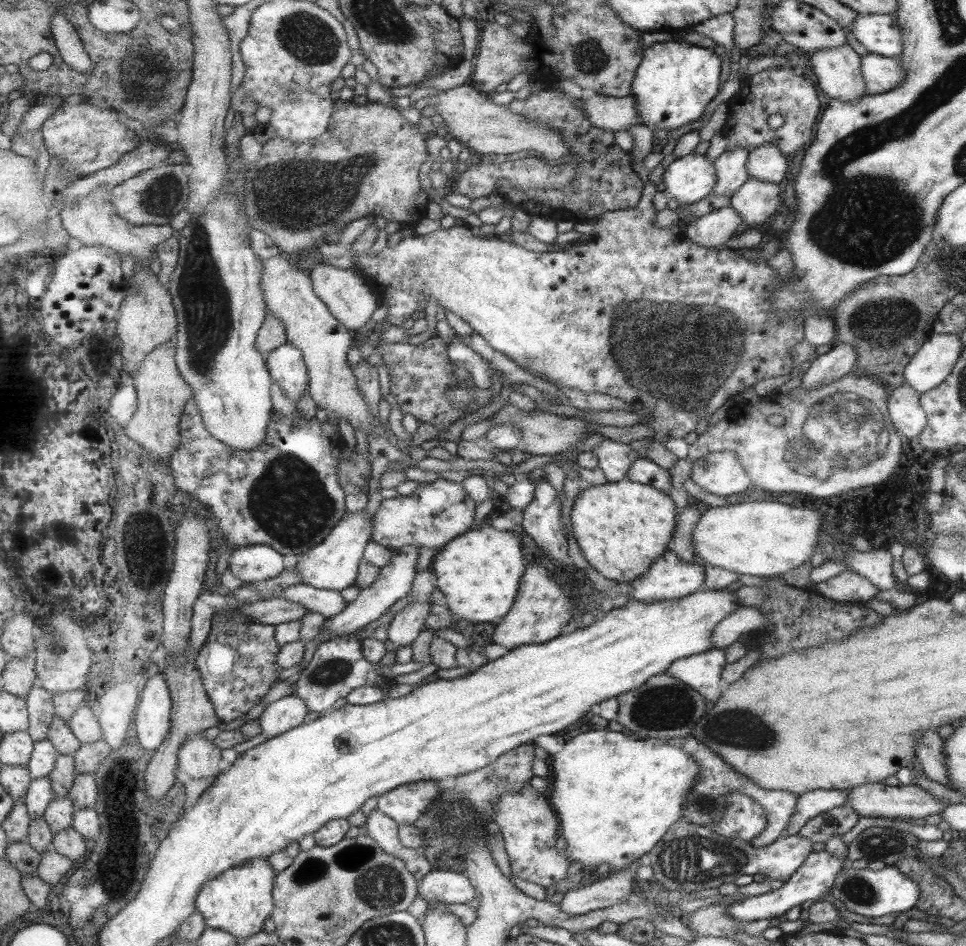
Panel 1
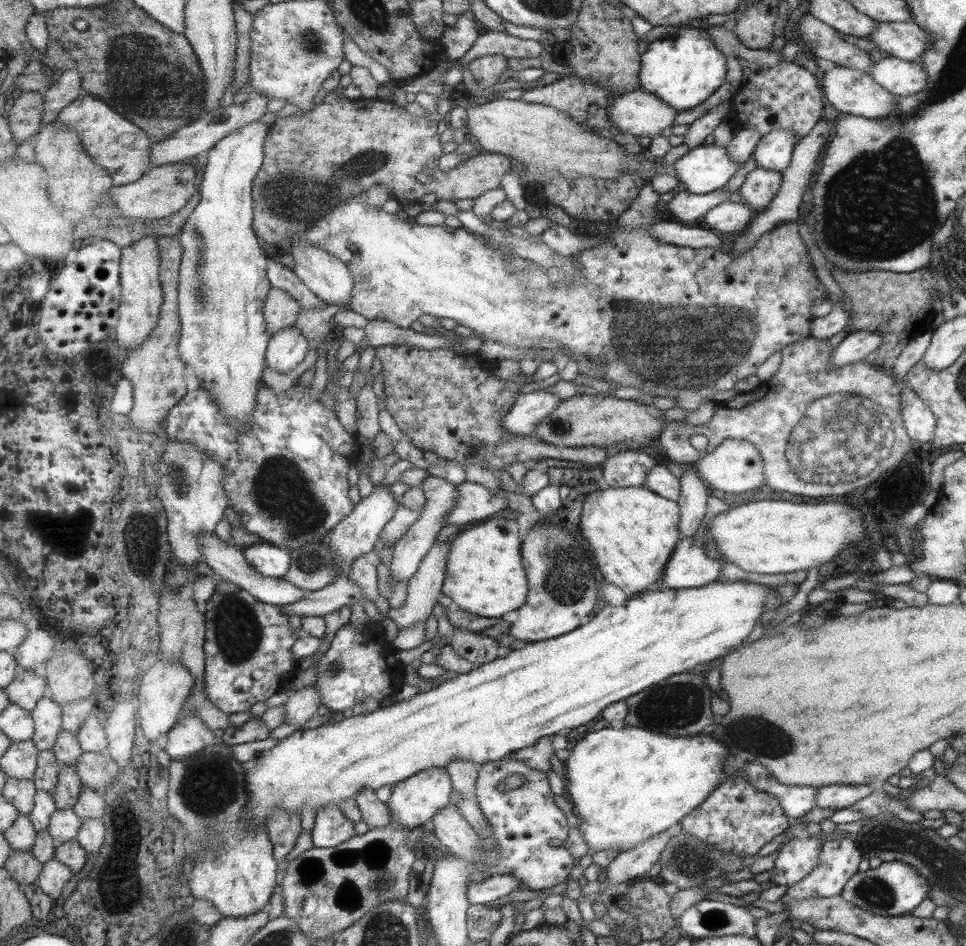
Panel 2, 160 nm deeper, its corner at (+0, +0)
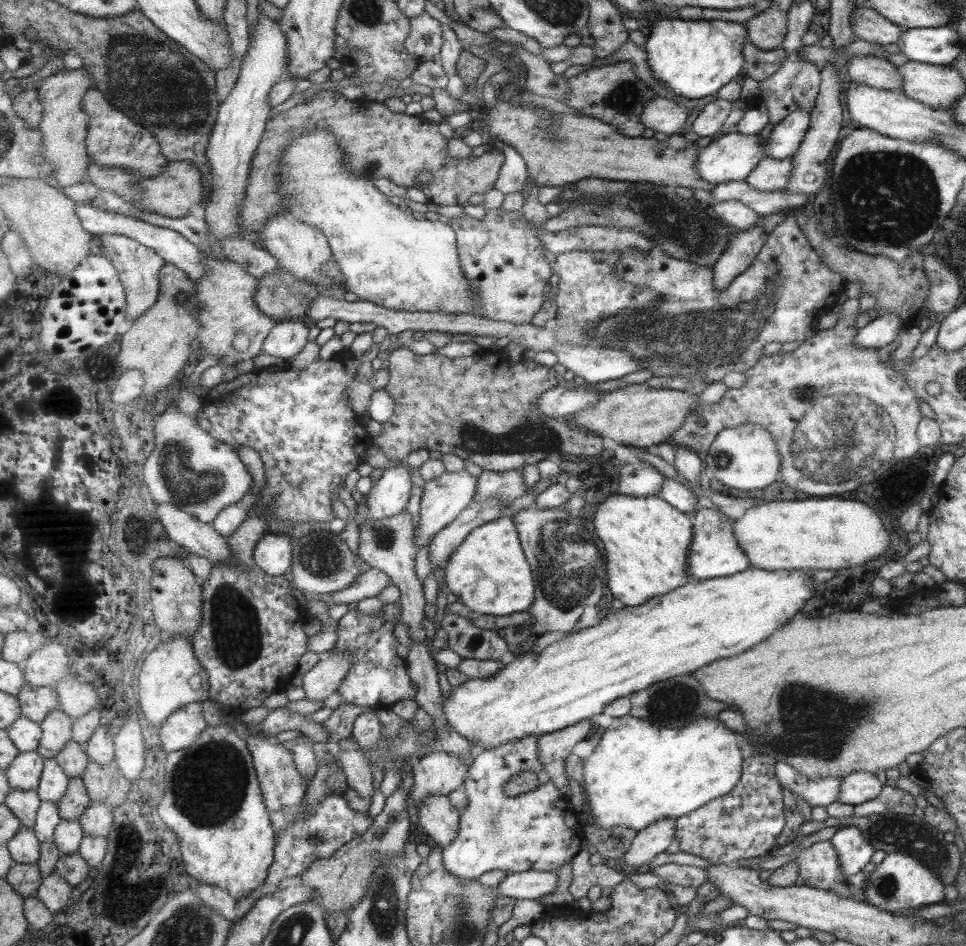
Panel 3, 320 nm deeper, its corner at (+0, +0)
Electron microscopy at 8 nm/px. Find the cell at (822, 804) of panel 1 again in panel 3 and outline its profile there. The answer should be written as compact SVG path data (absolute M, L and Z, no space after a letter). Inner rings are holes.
M853 772L841 780L837 802L853 806L863 804L877 798L882 789L883 785L873 774Z

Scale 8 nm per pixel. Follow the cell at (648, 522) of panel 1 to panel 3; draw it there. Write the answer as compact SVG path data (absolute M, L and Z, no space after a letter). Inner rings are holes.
M618 494L600 504L594 517L594 526L598 538L604 544L608 588L612 596L624 603L625 607L640 606L649 599L663 596L684 586L690 578L687 571L687 559L690 542L692 542L693 521L693 513L685 514L656 495L637 497Z

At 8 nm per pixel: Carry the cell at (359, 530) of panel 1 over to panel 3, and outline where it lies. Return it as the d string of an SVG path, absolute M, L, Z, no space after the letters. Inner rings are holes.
M407 465L389 467L383 472L368 495L365 523L397 516L406 511L413 490L413 478L409 472L411 466Z

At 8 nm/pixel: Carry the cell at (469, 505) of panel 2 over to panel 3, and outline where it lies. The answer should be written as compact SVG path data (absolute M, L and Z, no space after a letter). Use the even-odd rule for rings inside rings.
M515 469L512 471L495 472L485 471L480 474L479 486L475 501L484 501L487 499L500 498L515 500L527 494L527 489L530 486L525 482L525 475L522 469Z

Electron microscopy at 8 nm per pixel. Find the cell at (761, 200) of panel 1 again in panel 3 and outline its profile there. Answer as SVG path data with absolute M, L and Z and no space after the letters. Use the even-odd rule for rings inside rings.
M790 156L781 158L781 160L764 158L744 181L757 190L778 191L788 184L790 172L792 172Z

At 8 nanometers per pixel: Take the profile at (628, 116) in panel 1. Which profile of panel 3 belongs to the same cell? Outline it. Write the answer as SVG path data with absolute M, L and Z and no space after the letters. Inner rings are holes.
M656 96L645 103L640 121L644 128L662 132L665 135L683 134L681 130L689 110L674 101Z

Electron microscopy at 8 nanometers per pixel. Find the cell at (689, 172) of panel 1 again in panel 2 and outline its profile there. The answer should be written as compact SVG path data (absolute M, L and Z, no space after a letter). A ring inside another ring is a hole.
M699 145L689 148L688 152L680 156L672 165L673 174L678 182L685 184L687 192L696 195L707 194L711 191L723 188L727 180L737 172L740 167L735 161L728 156L725 146L716 145Z

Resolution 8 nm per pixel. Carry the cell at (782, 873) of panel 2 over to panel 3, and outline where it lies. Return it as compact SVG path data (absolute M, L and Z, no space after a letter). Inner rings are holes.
M825 841L811 844L793 860L797 861L798 875L803 885L836 892L841 898L863 901L861 892L868 874L859 871L844 876L840 856L841 853L833 849L831 842Z

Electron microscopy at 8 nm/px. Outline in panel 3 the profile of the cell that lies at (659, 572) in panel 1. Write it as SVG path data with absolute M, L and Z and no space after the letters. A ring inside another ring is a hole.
M707 504L699 506L693 515L693 535L687 559L687 571L690 578L703 580L746 571L749 568L748 556L734 537L732 528L734 519Z

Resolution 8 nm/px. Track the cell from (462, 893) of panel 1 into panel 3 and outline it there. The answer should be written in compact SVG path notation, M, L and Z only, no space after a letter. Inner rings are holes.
M530 870L509 874L493 890L499 896L511 897L515 900L539 901L543 896L555 892L559 881L560 876L556 872Z

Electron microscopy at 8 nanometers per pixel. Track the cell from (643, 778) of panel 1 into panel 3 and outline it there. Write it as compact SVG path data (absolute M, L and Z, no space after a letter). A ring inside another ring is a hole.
M630 714L614 719L593 754L583 760L585 809L592 818L589 823L607 830L621 826L639 832L657 820L689 815L706 803L726 796L736 787L743 772L743 752L739 742L739 738L715 718L701 717L682 727L655 726Z

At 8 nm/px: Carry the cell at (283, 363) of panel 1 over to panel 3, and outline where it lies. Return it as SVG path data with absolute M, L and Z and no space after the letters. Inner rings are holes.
M299 320L279 321L265 339L263 352L285 361L294 359L309 342L309 327Z

